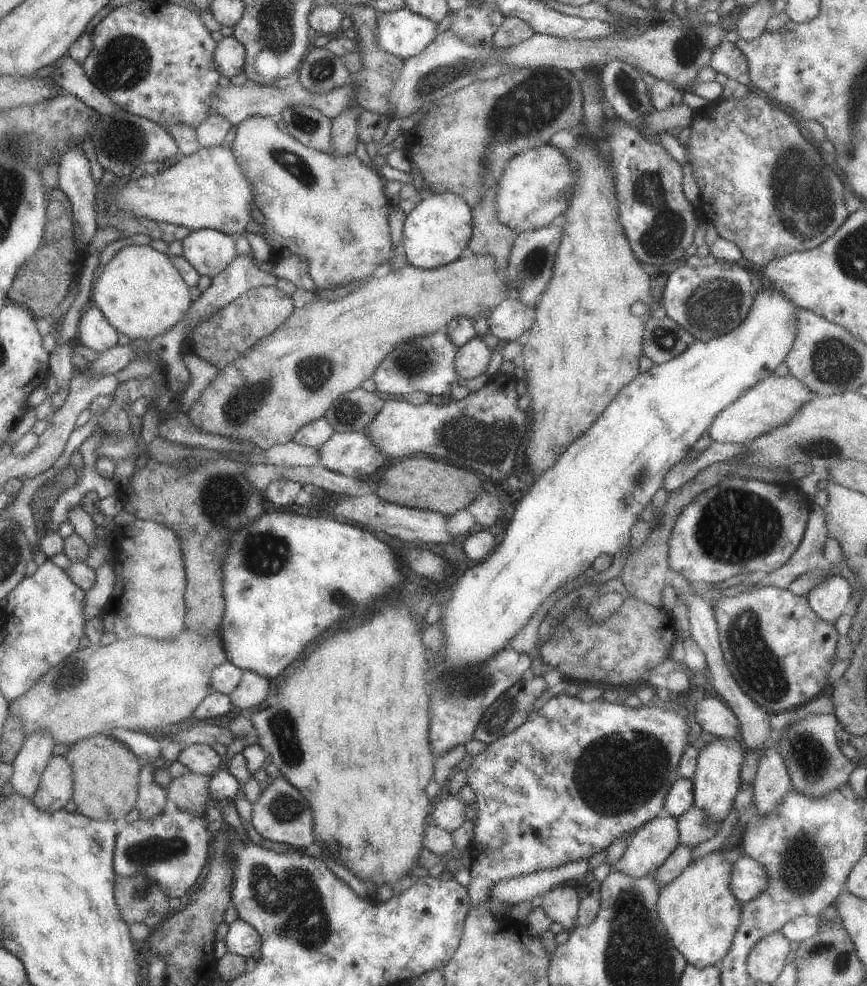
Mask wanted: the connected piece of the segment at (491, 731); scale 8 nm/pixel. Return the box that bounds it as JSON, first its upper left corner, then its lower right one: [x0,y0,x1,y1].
[472,674,548,745]

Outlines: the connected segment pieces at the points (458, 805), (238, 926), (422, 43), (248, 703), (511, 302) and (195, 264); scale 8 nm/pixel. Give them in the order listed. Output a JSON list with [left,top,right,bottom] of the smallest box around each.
[[428,794,467,833],[224,918,262,958],[374,9,438,61],[229,670,270,710],[487,297,535,344],[182,229,236,276]]

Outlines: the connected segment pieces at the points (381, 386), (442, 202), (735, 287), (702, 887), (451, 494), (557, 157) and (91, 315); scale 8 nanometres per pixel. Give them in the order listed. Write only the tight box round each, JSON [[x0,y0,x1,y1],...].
[[372,326,458,398],[401,192,472,269],[663,259,754,342],[657,850,742,968],[375,455,485,516],[496,144,574,237],[75,305,118,353]]

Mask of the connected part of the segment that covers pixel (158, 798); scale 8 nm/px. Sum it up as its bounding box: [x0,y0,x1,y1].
[136,762,167,820]

